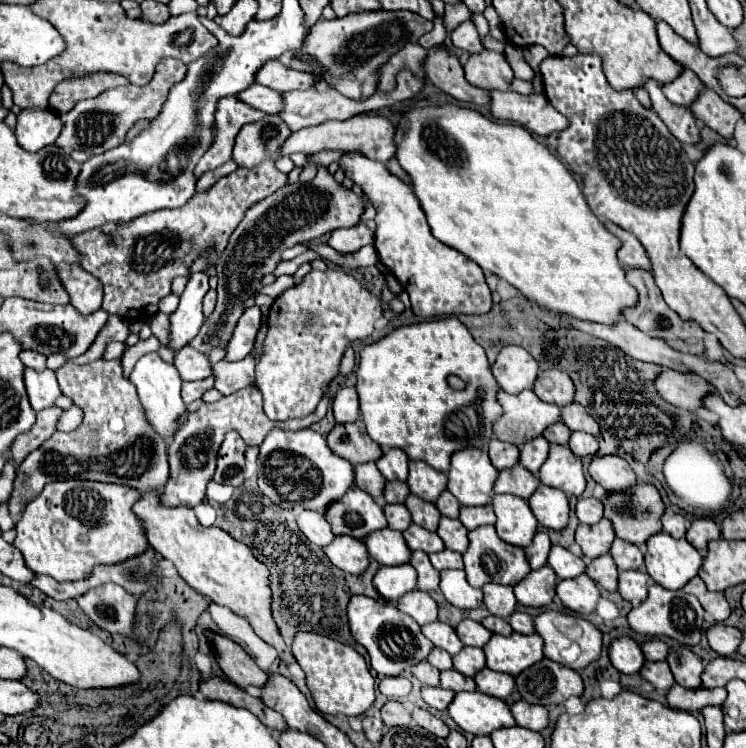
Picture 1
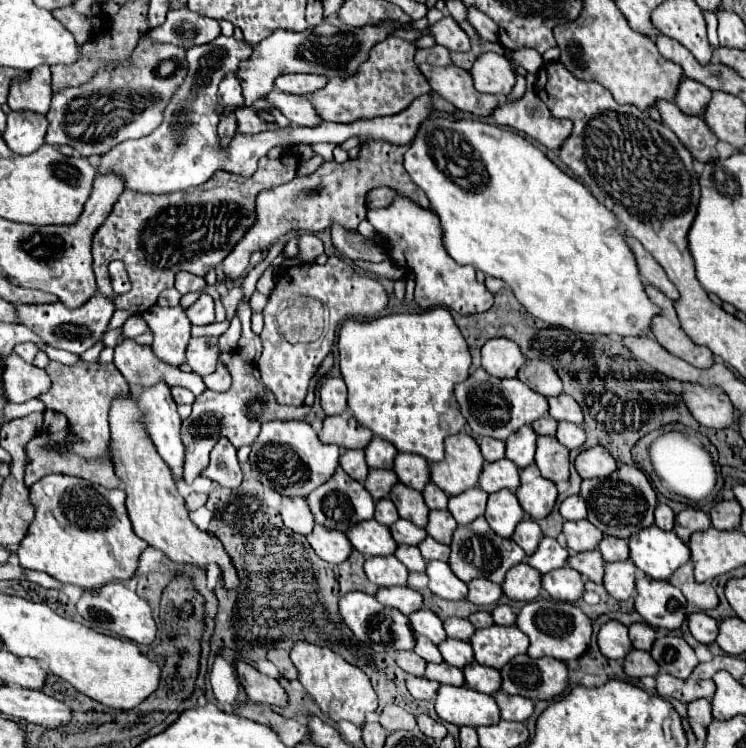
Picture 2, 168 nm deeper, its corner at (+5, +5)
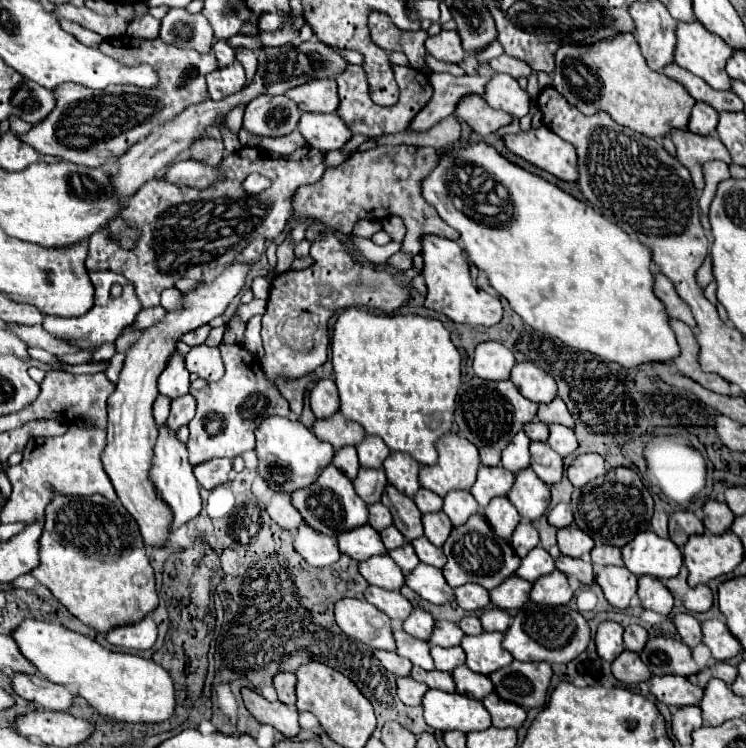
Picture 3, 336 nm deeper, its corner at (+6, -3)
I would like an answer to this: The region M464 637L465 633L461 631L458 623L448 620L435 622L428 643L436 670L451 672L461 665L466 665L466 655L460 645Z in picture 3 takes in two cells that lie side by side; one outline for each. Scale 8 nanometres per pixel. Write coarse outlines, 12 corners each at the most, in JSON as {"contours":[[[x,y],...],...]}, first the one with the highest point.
{"contours":[[[436,621],[428,643],[458,646],[465,633],[458,623]],[[430,645],[436,670],[451,672],[466,665],[461,645]]]}

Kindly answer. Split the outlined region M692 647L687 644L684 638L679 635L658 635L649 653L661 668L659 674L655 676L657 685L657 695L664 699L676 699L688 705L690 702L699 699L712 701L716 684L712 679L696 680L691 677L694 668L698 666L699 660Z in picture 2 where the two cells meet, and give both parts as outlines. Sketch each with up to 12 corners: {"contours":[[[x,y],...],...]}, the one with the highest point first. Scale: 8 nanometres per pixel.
{"contours":[[[658,635],[649,653],[661,671],[688,679],[699,664],[684,638]],[[663,671],[655,679],[657,695],[685,705],[712,701],[712,679],[680,679]]]}

